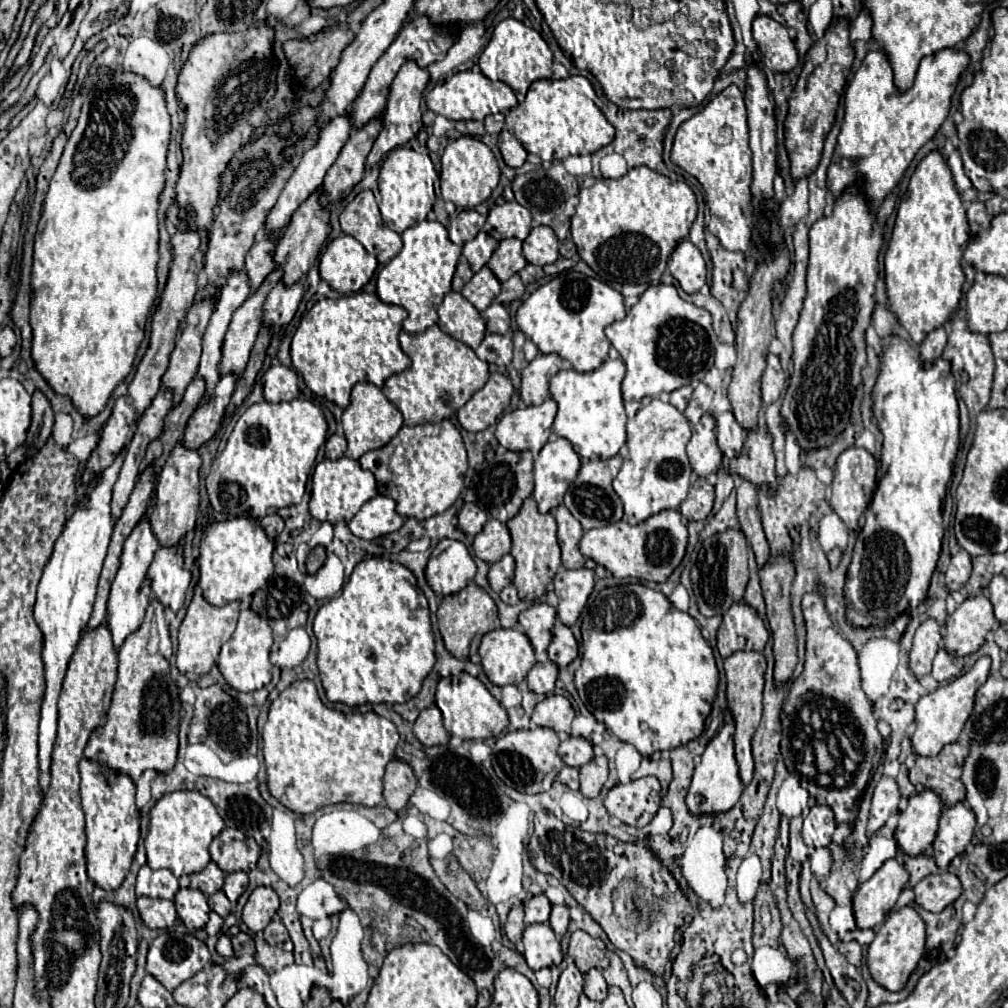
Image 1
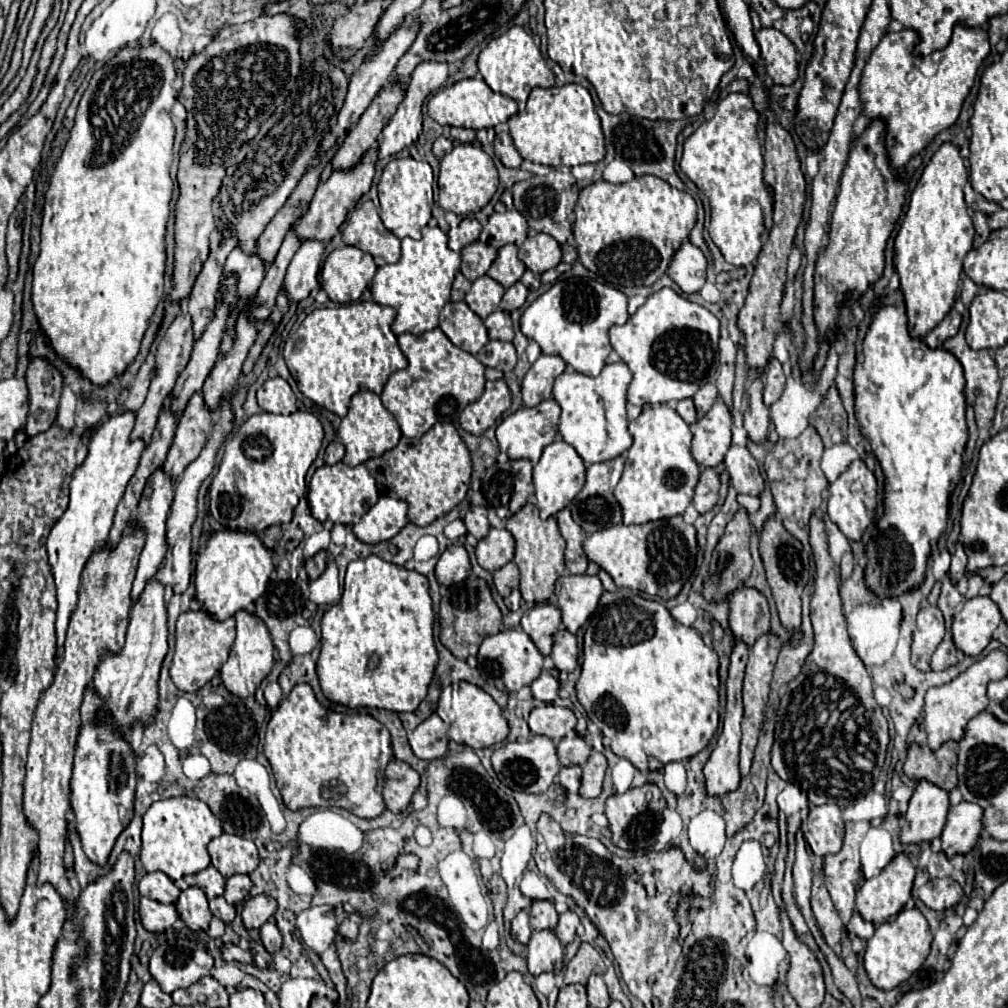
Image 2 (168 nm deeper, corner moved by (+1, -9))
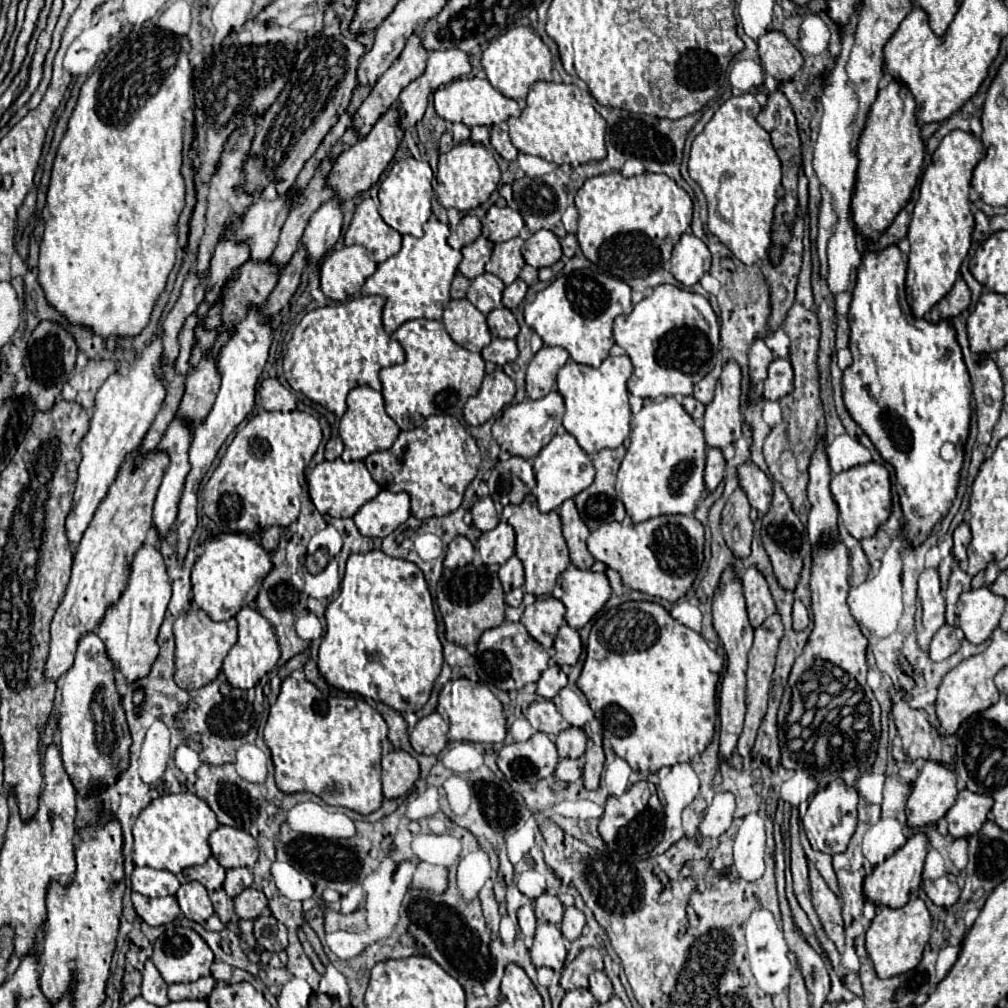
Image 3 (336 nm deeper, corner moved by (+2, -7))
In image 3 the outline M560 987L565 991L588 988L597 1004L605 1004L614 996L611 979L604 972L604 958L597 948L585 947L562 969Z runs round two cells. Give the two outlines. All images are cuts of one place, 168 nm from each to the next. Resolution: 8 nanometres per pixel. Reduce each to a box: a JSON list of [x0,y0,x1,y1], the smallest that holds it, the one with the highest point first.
[[560,947,604,991],[588,971,614,1004]]

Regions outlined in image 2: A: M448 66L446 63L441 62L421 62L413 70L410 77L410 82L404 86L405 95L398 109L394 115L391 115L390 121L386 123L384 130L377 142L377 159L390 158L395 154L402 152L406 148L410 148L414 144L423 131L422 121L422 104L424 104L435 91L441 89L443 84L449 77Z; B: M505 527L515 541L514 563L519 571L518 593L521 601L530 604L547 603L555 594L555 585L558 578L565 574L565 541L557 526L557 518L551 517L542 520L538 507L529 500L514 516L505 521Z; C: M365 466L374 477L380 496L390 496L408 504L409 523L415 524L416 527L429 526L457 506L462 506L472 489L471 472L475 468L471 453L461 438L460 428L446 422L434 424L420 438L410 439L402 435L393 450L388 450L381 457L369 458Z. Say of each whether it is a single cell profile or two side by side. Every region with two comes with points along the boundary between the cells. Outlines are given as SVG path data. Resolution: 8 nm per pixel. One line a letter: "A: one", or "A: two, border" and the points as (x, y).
A: one
B: one
C: one

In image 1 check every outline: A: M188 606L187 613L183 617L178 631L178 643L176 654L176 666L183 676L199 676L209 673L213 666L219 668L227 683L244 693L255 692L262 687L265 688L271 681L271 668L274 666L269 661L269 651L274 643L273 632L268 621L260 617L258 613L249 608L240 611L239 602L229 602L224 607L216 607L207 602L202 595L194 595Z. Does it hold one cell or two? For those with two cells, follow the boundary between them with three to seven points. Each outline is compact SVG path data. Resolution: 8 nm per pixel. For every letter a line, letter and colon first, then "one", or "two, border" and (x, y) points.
A: two, border (240, 611), (233, 632), (220, 647), (215, 662), (216, 665)

